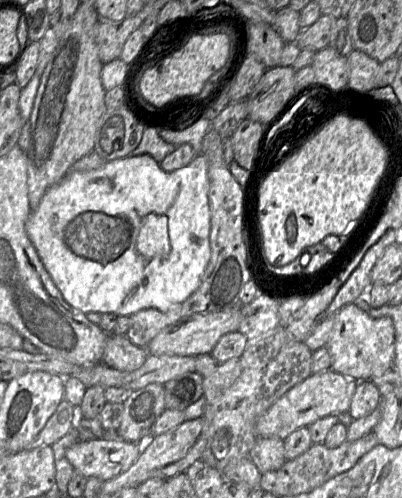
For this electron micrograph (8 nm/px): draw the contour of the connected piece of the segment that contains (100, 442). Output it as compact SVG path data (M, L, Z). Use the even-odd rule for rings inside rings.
M83 438L66 451L66 458L86 478L97 477L102 481L115 478L129 469L142 451L143 443L133 443L120 438Z

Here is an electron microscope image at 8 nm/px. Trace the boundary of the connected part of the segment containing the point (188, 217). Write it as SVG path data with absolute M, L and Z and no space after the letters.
M131 154L125 158L107 161L100 169L83 172L69 171L59 183L51 186L45 192L37 209L30 212L26 221L26 233L62 297L72 307L85 314L100 312L113 313L117 316L131 316L148 308L168 312L172 308L180 306L199 288L210 261L211 217L208 194L208 160L203 154L197 154L187 166L172 172L164 171L160 163L148 154Z

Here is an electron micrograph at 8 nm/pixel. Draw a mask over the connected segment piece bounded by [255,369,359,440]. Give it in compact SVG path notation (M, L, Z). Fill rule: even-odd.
M332 369L310 375L287 391L258 418L255 426L258 437L274 437L284 440L295 430L308 427L320 418L329 415L346 415L358 382Z

